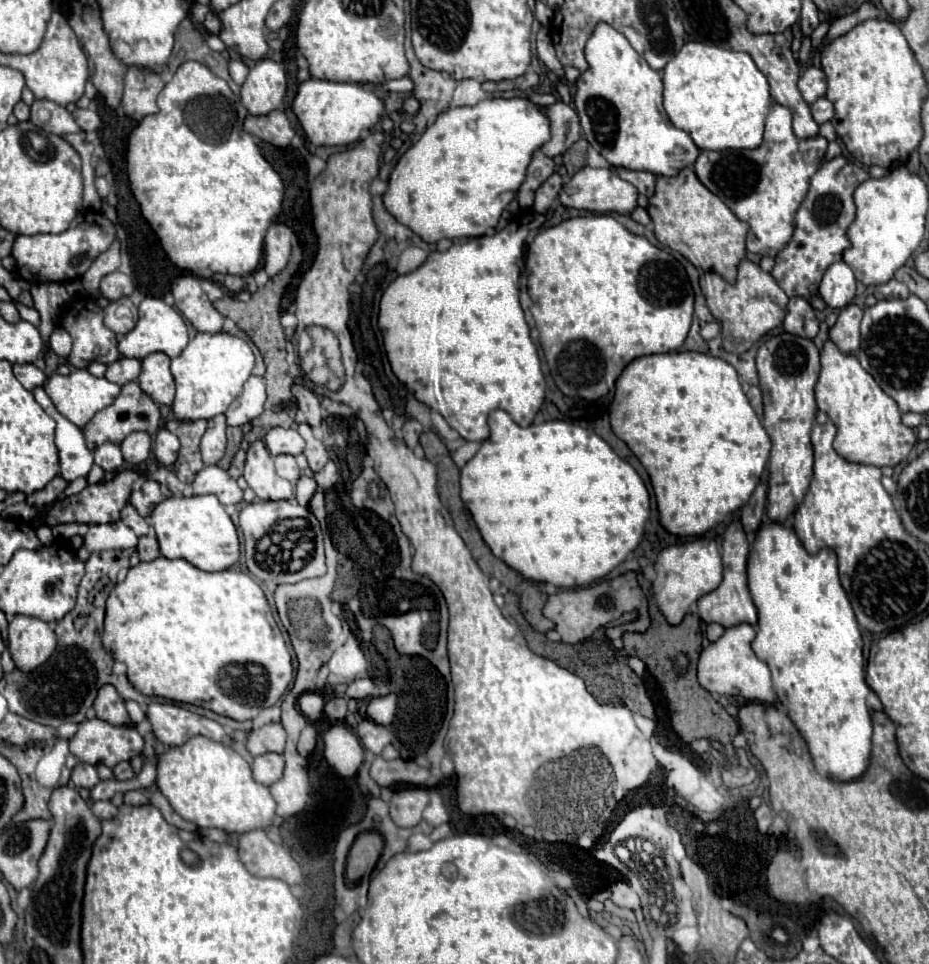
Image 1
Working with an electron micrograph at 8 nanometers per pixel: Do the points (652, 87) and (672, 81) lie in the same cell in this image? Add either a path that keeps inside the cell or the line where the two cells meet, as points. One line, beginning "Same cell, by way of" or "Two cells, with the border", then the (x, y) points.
Two cells, with the border (661, 71), (663, 107), (671, 123), (677, 129), (688, 133), (700, 150)

